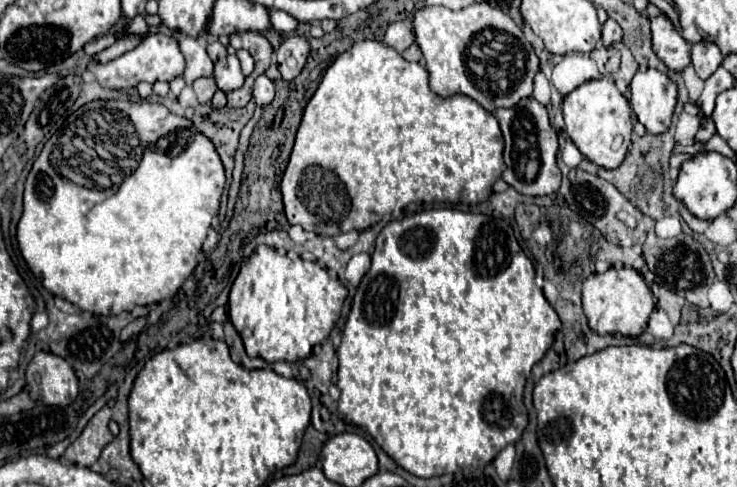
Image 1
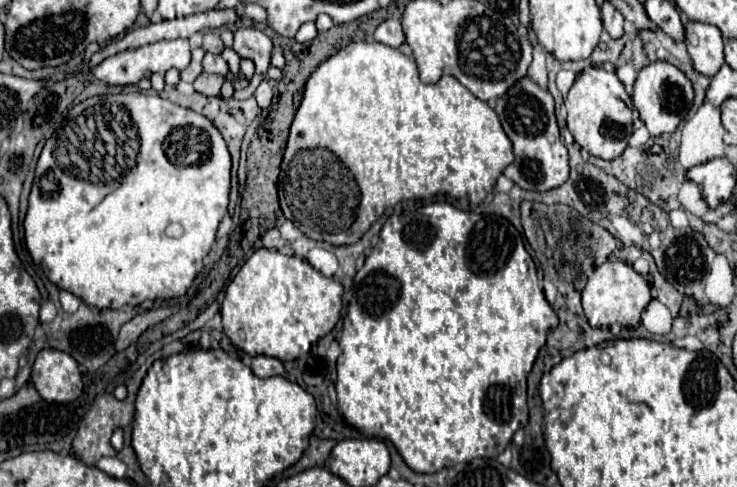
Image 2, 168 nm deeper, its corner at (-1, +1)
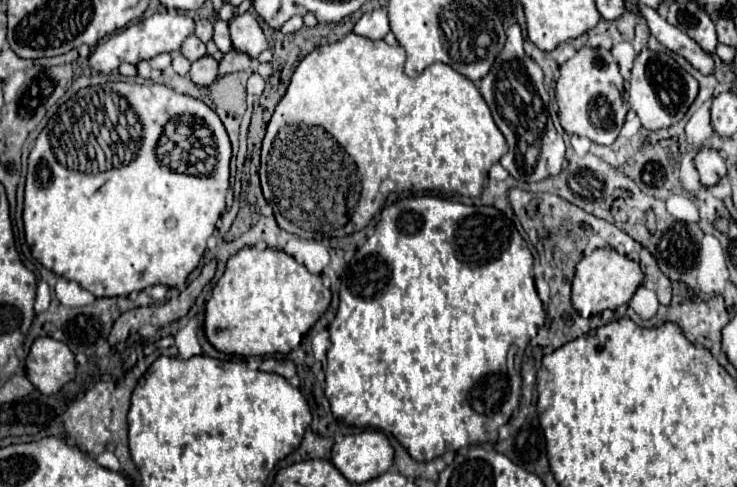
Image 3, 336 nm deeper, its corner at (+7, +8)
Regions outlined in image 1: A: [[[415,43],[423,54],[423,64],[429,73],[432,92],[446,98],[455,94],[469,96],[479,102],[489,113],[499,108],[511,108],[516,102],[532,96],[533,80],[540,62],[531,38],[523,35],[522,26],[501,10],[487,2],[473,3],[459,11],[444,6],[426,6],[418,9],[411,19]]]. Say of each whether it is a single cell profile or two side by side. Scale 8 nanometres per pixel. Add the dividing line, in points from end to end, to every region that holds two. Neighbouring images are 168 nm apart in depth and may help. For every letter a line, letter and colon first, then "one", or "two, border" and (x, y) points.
A: one

